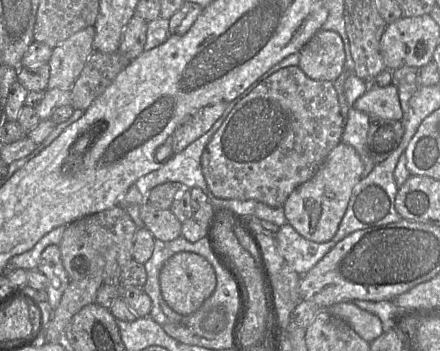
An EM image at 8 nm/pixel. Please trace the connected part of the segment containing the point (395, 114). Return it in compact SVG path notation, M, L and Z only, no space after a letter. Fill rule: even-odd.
M369 84L368 90L356 100L354 106L368 116L395 121L403 118L398 89L393 84L385 87Z

